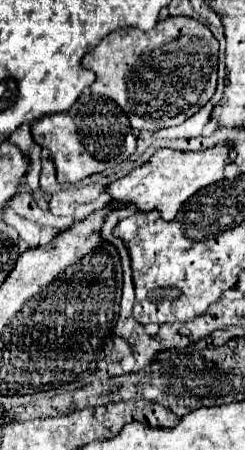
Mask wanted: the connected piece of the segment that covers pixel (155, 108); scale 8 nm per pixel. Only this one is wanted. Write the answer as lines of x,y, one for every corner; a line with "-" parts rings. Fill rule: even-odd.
169,16
167,20
157,22
157,26
149,32
139,28
119,28
107,34
99,46
85,54
83,66
97,74
97,80
91,84
91,92
115,100
125,110
133,130
161,130
183,124
211,100
217,86
217,58
219,42
205,24
189,16

